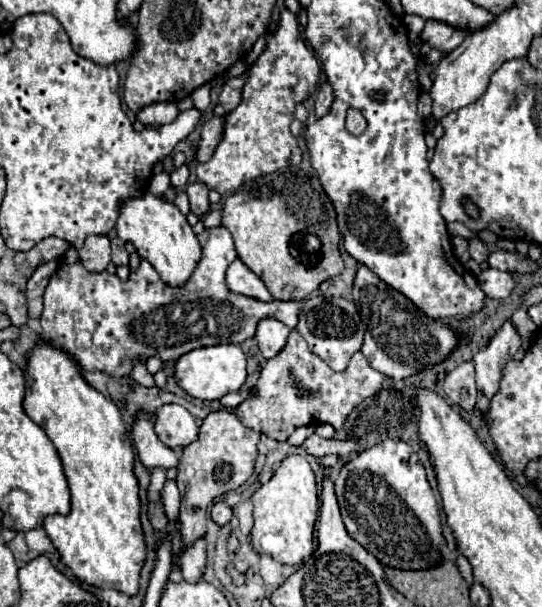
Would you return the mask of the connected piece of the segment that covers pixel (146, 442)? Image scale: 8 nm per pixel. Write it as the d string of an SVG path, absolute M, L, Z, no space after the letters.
M141 410L137 418L133 420L133 442L137 448L137 454L141 462L153 470L155 466L163 466L165 469L175 468L179 463L179 458L171 448L167 448L157 436L155 436L155 414L149 414Z

